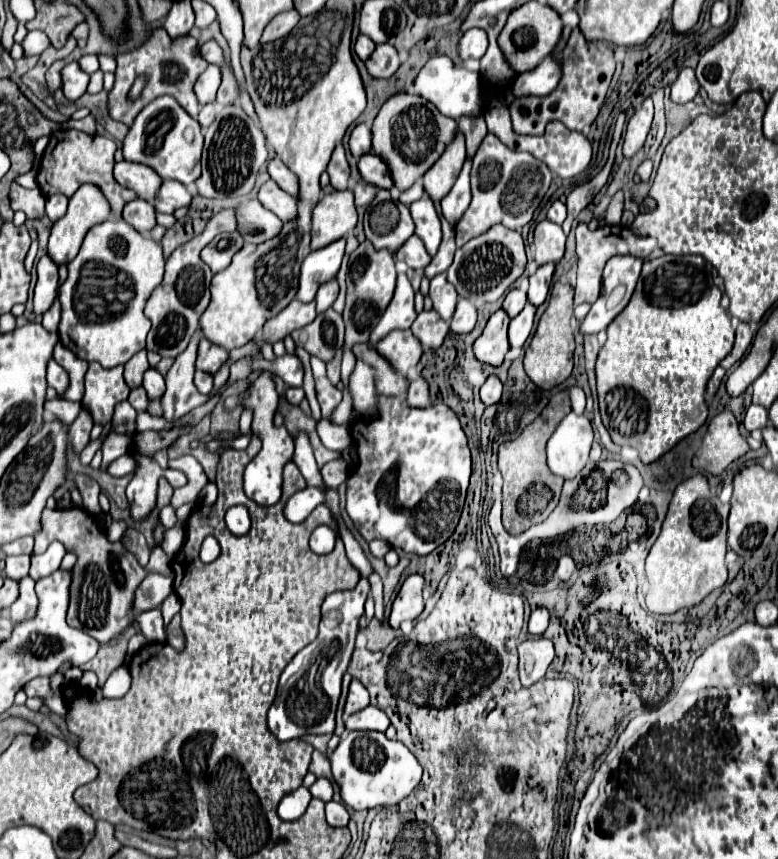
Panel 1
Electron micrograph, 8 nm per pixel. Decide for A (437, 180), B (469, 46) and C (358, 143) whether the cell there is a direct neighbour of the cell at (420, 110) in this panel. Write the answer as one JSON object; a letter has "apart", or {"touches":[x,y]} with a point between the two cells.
{"A":{"touches":[440,155]},"B":"apart","C":{"touches":[371,140]}}

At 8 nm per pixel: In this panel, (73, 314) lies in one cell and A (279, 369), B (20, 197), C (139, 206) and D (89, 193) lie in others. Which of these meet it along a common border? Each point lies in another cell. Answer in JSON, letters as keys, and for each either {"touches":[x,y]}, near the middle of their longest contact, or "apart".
{"A":"apart","B":"apart","C":{"touches":[135,228]},"D":{"touches":[86,234]}}

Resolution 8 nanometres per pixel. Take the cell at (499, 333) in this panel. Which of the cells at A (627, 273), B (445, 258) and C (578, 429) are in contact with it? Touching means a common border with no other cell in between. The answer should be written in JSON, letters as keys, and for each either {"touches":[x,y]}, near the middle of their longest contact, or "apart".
{"A":"apart","B":"apart","C":"apart"}

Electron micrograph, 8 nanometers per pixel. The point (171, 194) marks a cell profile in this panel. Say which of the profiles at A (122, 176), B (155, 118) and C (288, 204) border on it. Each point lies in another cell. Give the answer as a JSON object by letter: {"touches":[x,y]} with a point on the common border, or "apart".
{"A":{"touches":[157,192]},"B":{"touches":[179,181]},"C":"apart"}

